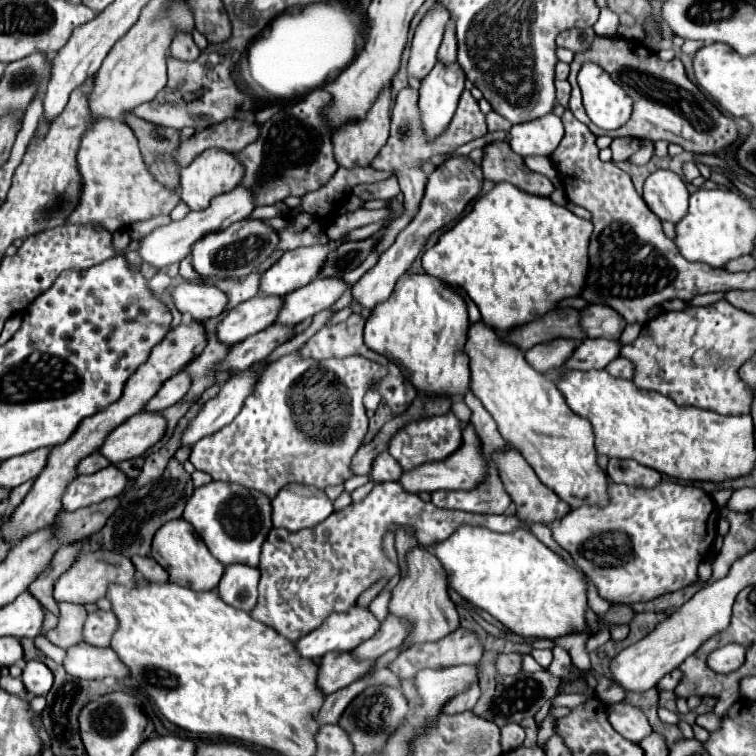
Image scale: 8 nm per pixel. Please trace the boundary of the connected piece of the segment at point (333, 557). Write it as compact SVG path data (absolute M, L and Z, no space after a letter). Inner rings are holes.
M377 483L361 503L331 513L313 529L297 533L271 529L261 549L259 601L249 615L295 643L299 637L317 629L331 613L347 611L371 583L383 575L393 577L399 571L381 549L383 533L387 533L391 523L409 525L421 531L423 545L445 541L459 525L479 525L491 531L513 531L519 527L519 519L515 517L441 511L435 505L421 501L417 495L407 493L399 483Z

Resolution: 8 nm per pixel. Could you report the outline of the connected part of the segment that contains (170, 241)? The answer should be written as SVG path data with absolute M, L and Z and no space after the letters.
M243 185L235 187L229 193L217 195L211 205L203 211L191 211L185 219L181 221L171 221L169 225L163 225L159 229L155 229L151 235L147 235L145 239L141 239L141 247L139 247L139 255L145 263L161 269L167 267L171 263L179 263L181 259L185 259L191 253L191 245L195 241L199 241L201 237L205 237L207 233L217 233L227 229L231 223L241 221L245 217L251 215L251 211L255 209L255 205L251 205L251 193L247 193L247 189L243 189Z

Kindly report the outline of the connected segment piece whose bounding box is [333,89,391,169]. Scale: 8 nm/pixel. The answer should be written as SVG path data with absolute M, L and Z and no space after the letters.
M389 89L379 95L365 121L349 123L335 131L333 153L339 167L369 167L379 149L383 149L389 137L389 109L391 95Z

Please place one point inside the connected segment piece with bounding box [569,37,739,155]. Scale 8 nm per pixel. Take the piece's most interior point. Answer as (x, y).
(666, 105)

